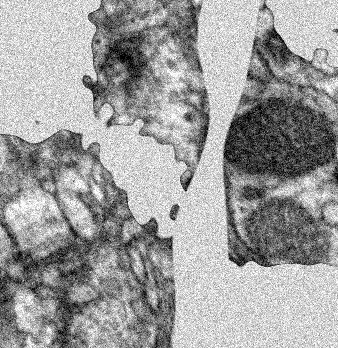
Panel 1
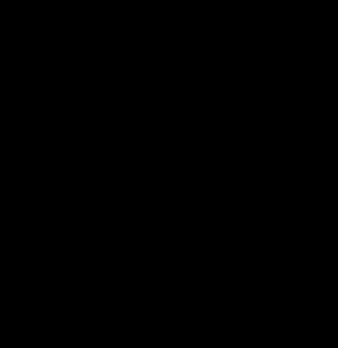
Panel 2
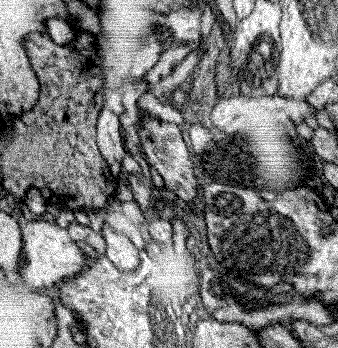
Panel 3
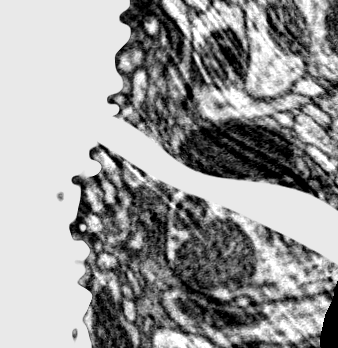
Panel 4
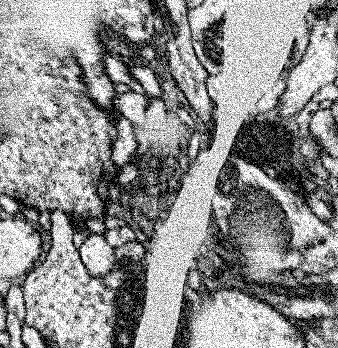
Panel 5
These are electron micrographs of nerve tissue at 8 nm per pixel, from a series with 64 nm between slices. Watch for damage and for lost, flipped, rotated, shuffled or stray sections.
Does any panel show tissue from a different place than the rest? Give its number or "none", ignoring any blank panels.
none

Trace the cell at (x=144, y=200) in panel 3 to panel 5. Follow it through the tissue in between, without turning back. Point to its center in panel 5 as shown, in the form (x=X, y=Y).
(x=124, y=149)

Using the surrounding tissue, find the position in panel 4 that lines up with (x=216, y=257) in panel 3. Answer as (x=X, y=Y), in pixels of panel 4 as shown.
(x=175, y=271)

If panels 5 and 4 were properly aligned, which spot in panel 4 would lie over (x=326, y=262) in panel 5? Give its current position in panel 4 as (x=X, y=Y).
(x=278, y=290)

